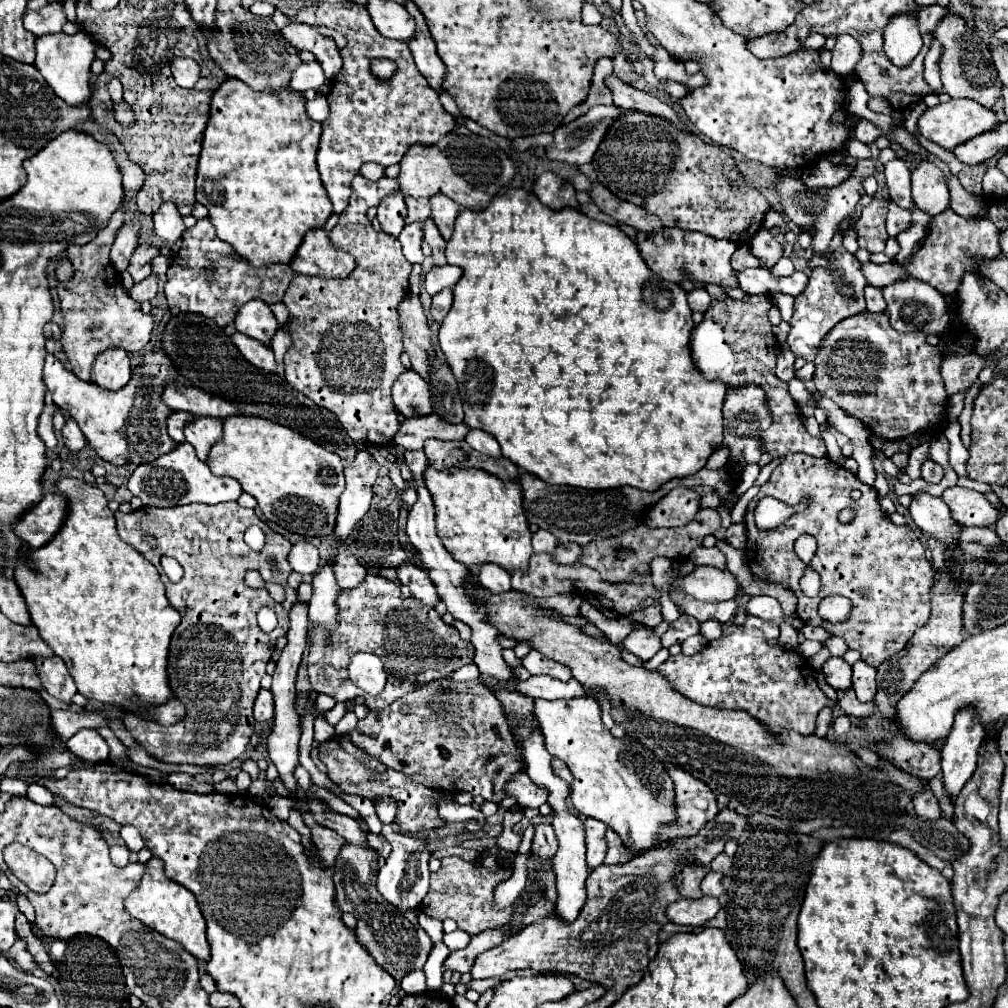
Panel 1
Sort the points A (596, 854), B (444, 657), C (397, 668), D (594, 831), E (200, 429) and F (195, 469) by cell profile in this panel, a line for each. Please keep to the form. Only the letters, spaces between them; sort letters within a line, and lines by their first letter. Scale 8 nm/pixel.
A D
B C
E
F

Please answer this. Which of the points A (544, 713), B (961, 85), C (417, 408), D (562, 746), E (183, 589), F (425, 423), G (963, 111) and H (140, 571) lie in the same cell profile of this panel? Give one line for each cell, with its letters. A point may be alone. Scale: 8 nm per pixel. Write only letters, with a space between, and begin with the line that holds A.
A D
B
C
E
F
G
H

